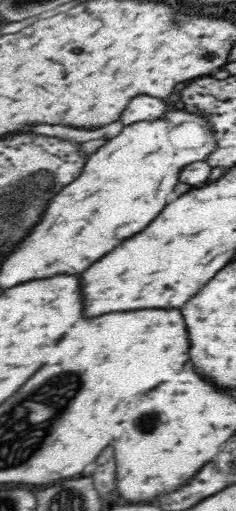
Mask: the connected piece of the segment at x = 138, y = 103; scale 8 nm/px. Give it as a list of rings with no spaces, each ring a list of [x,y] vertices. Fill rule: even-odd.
[[[147,93],[137,95],[137,97],[129,99],[129,107],[125,107],[125,111],[119,118],[124,125],[141,120],[157,119],[162,113],[165,113],[167,108],[170,108],[170,102],[161,96],[155,97],[147,95]]]

